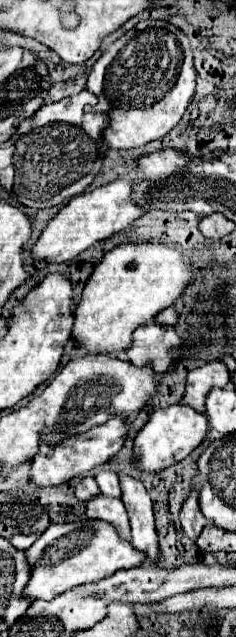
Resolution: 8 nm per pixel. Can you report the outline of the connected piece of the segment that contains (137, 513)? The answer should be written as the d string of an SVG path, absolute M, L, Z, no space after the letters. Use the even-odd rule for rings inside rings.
M118 473L118 479L122 483L122 503L130 517L132 545L144 551L150 561L154 561L158 557L158 535L154 529L150 495L146 493L146 487L142 485L142 481L128 477L126 473Z

